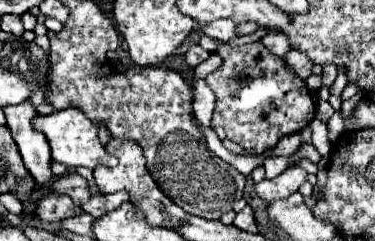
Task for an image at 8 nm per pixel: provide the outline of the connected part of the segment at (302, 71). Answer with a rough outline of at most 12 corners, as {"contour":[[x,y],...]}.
{"contour":[[290,50],[286,66],[302,80],[312,74],[304,52]]}

